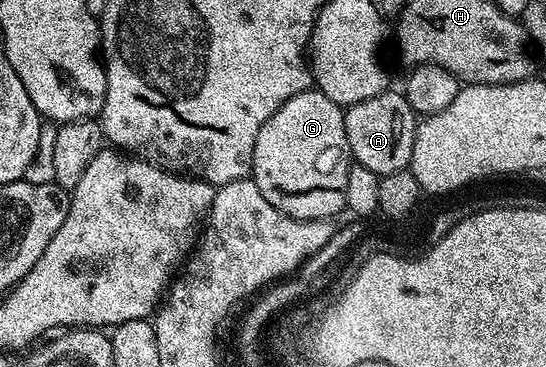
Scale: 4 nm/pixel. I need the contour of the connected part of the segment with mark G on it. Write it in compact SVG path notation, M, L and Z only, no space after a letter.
M310 87L305 92L287 99L283 107L271 115L259 127L259 135L255 139L251 180L263 191L263 199L271 203L279 211L291 215L300 221L315 219L333 219L336 213L346 208L348 199L347 175L351 164L351 154L345 130L345 109L337 105L327 95Z

